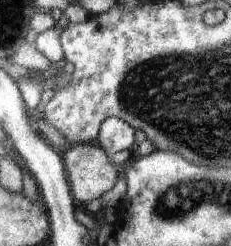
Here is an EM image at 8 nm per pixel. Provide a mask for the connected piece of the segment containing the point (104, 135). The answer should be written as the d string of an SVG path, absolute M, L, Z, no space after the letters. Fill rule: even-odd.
M108 117L102 124L98 136L96 136L95 144L98 144L107 155L111 156L122 150L135 150L134 142L135 128L132 128L127 122L117 117Z

